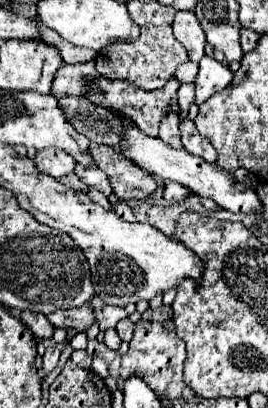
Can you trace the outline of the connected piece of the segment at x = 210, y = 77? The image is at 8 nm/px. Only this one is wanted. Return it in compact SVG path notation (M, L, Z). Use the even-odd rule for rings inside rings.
M202 57L198 65L200 65L200 69L198 69L198 75L194 81L196 105L202 105L202 101L206 101L210 95L214 95L230 85L232 71L228 69L228 65L216 61L214 57Z

